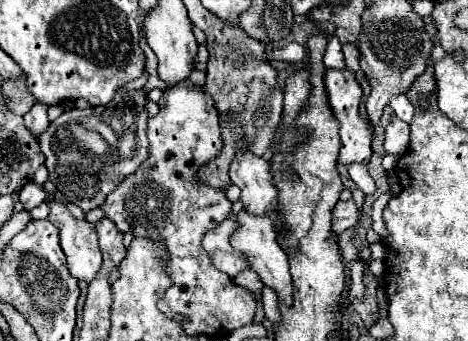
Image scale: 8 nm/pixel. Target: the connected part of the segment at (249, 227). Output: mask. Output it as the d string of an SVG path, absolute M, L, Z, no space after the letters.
M241 210L237 214L241 228L235 232L235 246L239 246L239 250L243 250L249 256L251 262L251 270L259 274L259 278L263 280L265 286L269 286L271 290L275 290L277 298L281 304L291 306L293 302L293 280L291 280L291 272L289 272L289 258L287 252L277 244L277 234L275 228L269 220L269 216L263 218L255 218L251 214L247 214L245 210Z

